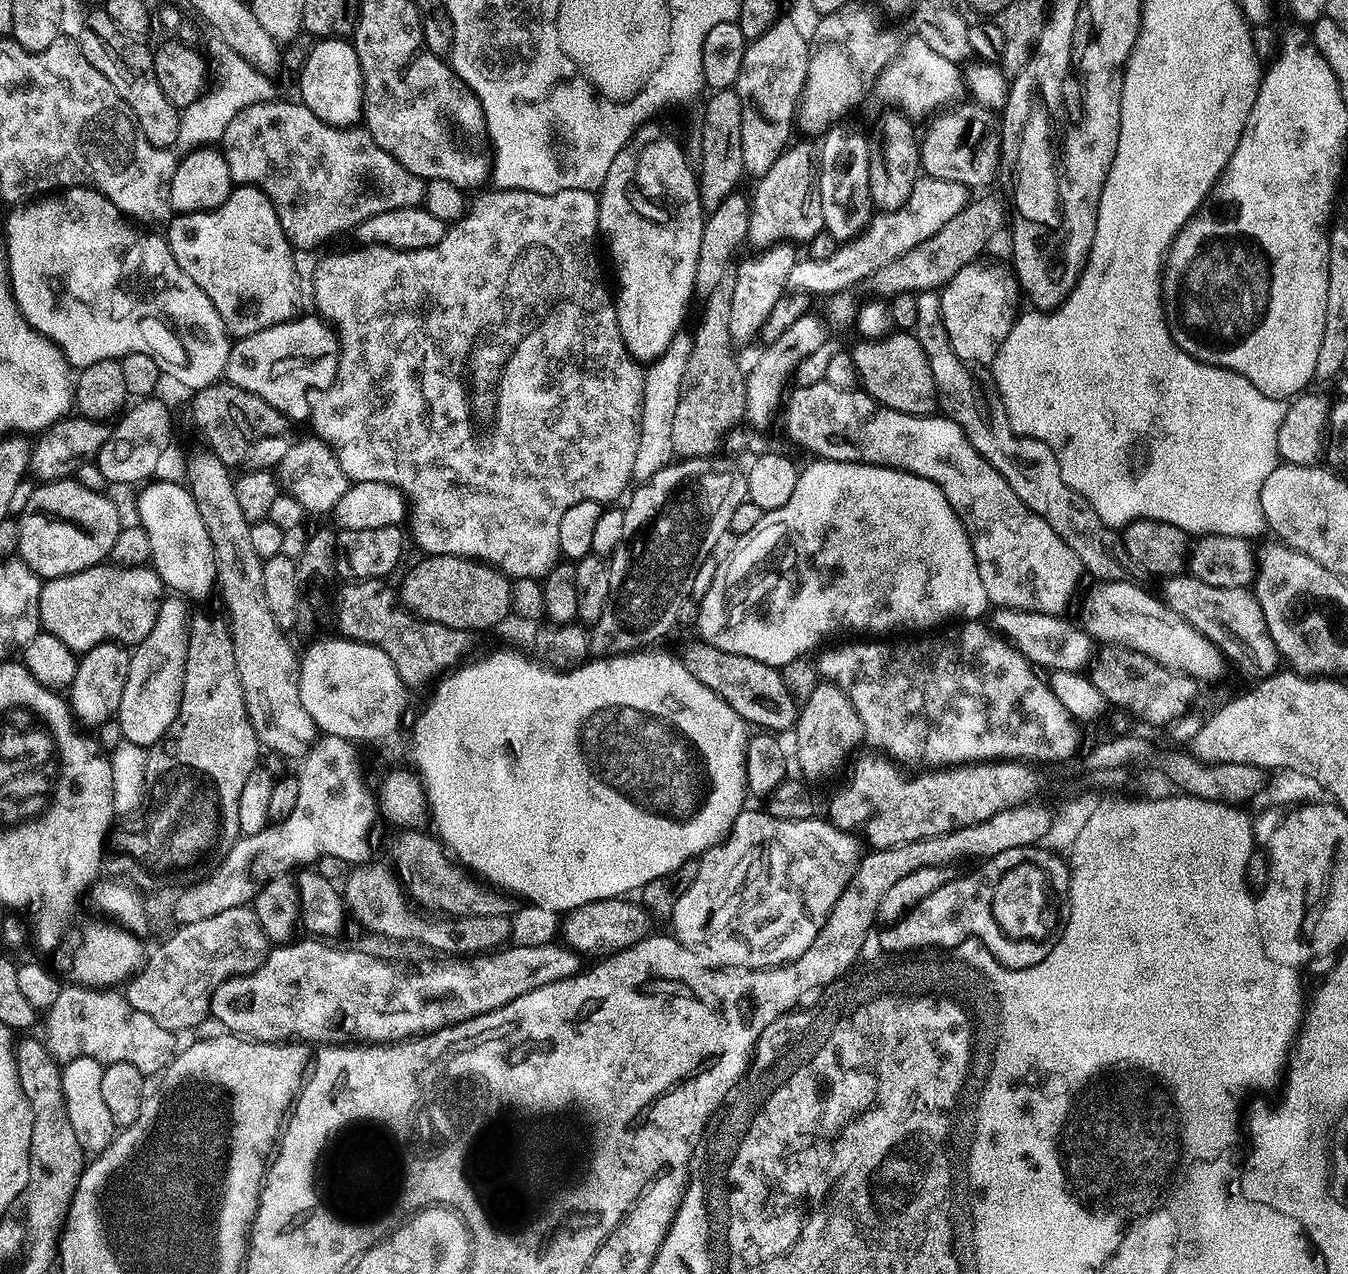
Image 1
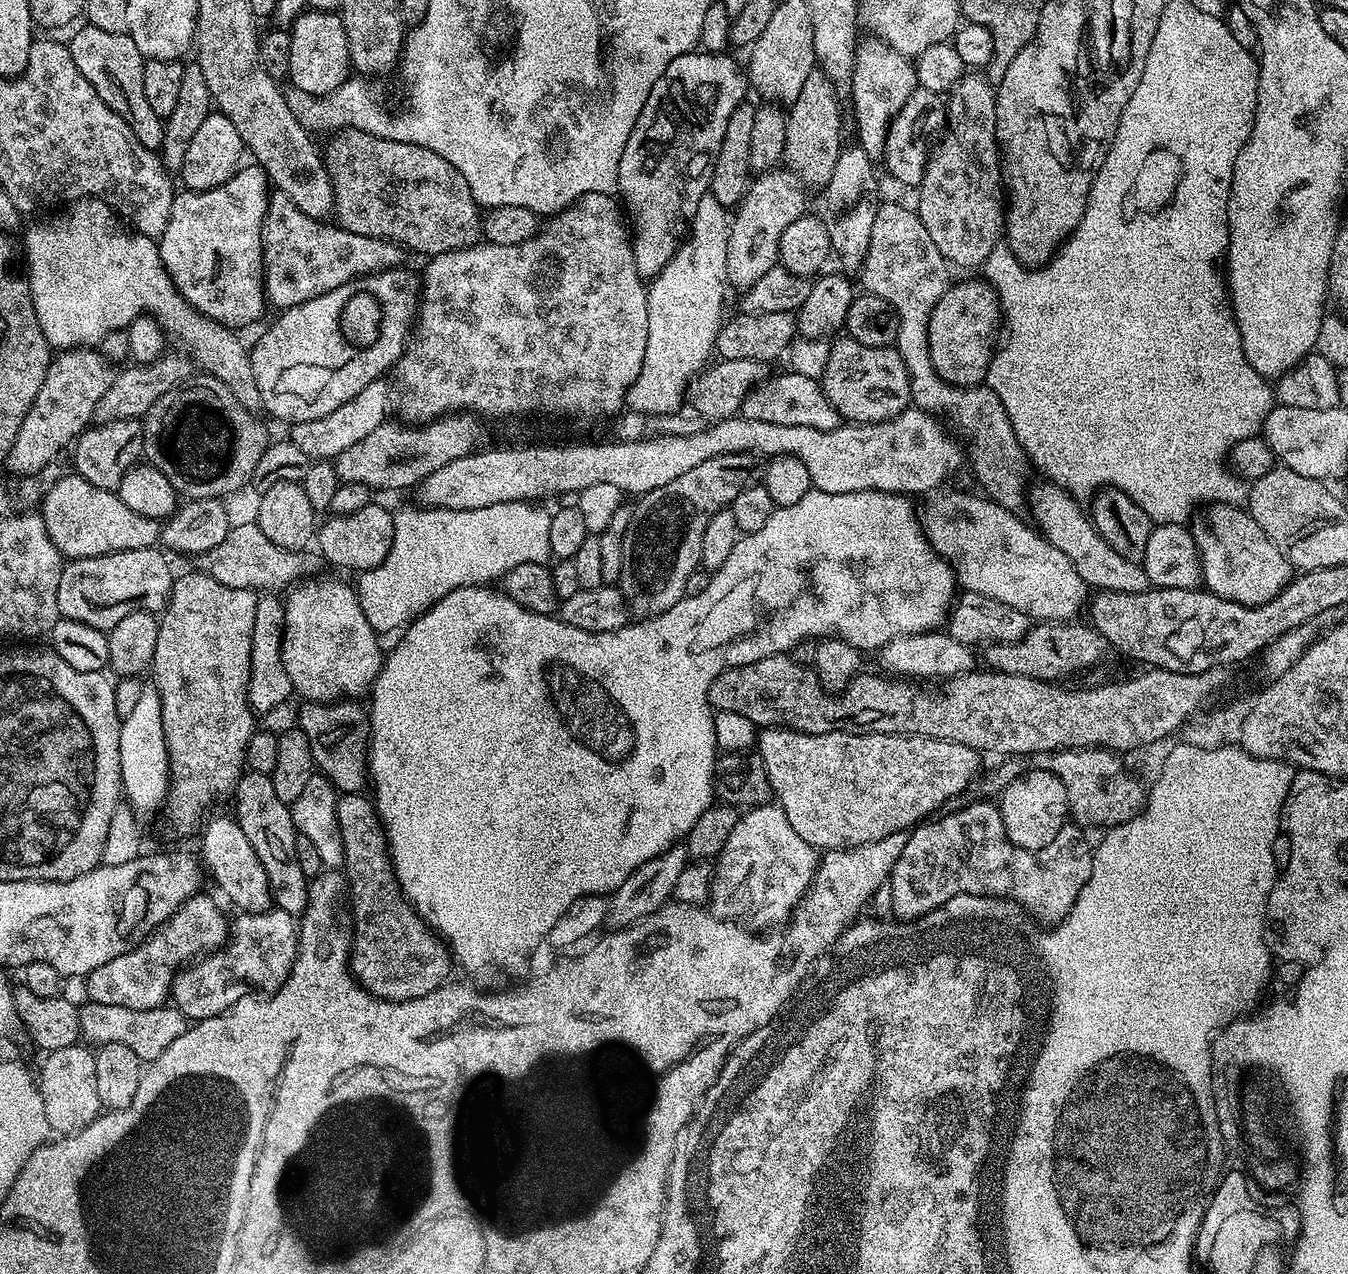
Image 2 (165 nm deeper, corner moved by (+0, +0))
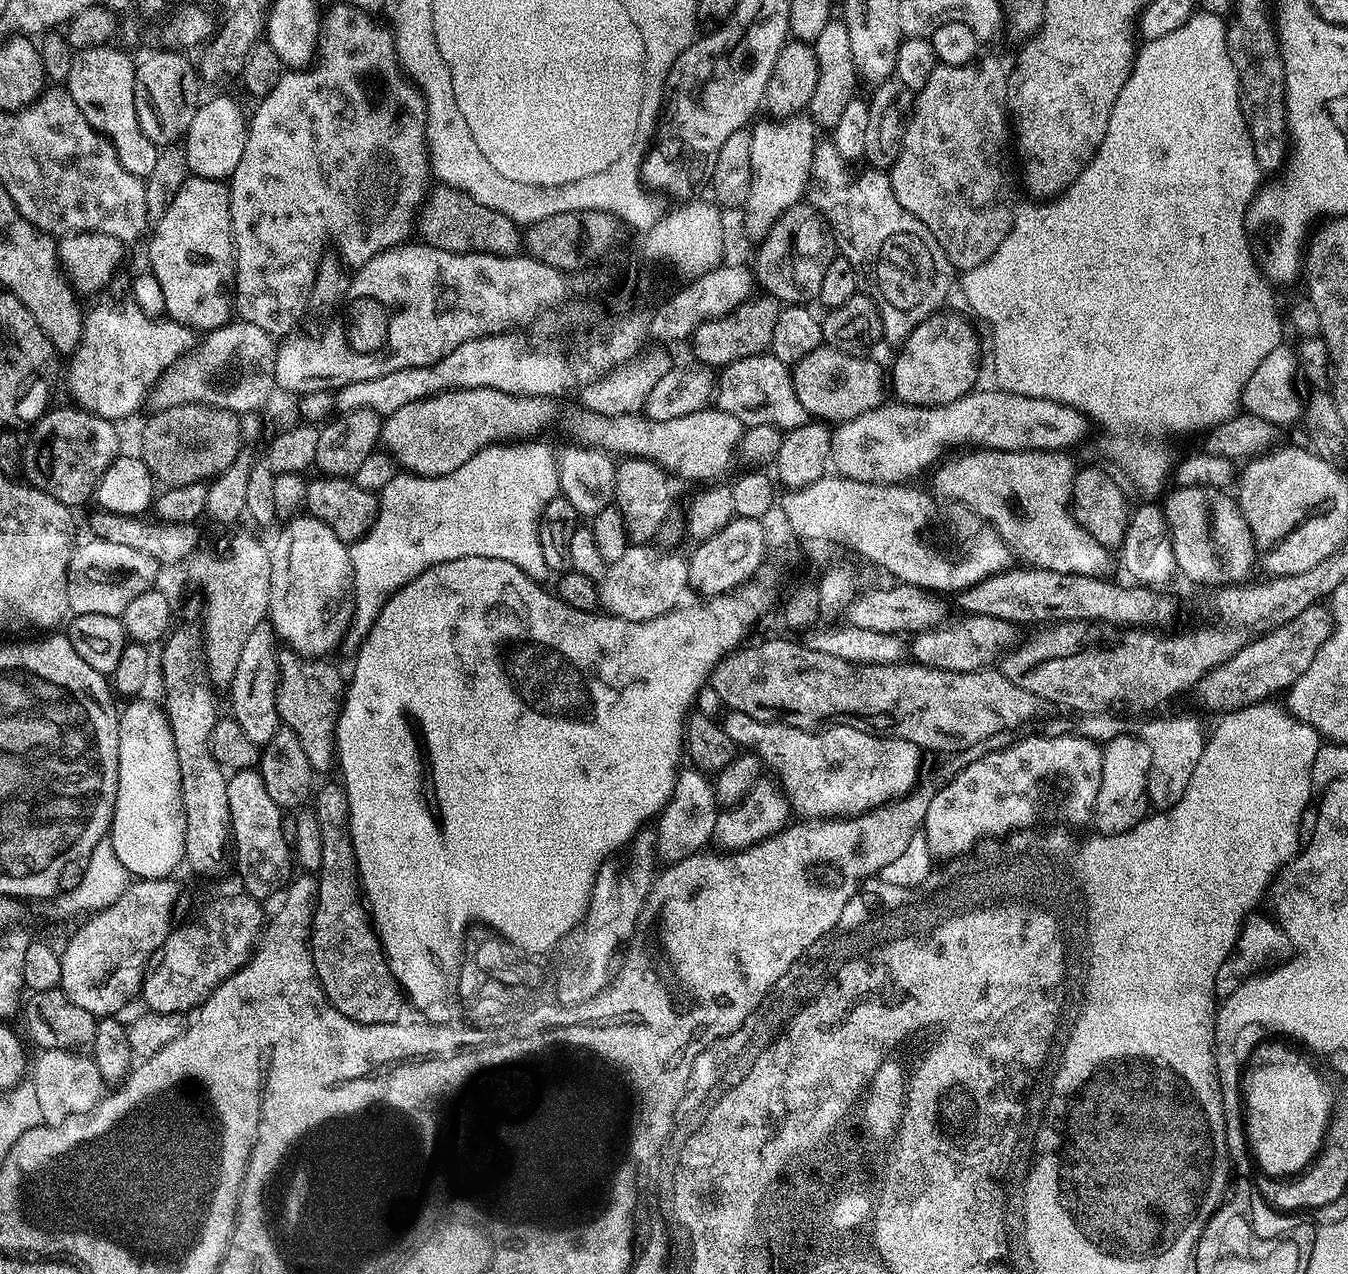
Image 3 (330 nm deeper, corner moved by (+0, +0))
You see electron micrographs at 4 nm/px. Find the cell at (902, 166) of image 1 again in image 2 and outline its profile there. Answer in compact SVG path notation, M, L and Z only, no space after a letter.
M879 38L861 39L856 50L852 89L852 116L856 119L858 146L866 150L873 162L879 161L884 154L886 134L890 122L906 106L910 94L916 89L916 65L909 57L898 54L889 44Z

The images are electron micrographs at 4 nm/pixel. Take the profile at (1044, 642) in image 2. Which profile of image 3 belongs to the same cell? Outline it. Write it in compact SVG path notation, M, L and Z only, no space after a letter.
M967 614L959 618L961 620L949 619L934 628L913 635L910 640L911 659L928 668L947 672L980 672L983 668L992 668L997 661L1007 656L1021 639L1021 629L1002 618Z

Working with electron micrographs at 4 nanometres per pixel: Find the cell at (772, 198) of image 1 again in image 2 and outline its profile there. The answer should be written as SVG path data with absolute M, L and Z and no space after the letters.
M814 70L806 82L802 82L802 94L787 109L786 146L783 163L787 171L796 177L805 189L823 190L834 174L834 162L838 162L840 141L840 102L834 85L819 70Z

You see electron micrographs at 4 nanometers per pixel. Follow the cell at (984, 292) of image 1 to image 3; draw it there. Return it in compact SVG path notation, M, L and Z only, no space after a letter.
M941 310L927 316L922 323L910 334L910 338L906 338L904 344L899 345L896 361L892 364L892 372L890 368L890 388L896 391L895 399L901 404L916 404L919 408L931 408L934 404L949 404L958 398L965 396L967 392L973 391L977 387L976 379L980 376L980 340L976 337L976 332L972 329L972 324L964 316L959 316L956 312L948 312L949 310Z

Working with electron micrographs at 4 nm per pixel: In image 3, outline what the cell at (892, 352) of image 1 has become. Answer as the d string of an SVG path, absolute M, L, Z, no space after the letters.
M821 346L810 350L806 358L791 365L794 394L808 412L820 422L853 420L885 403L886 372L864 354L852 355L840 349Z

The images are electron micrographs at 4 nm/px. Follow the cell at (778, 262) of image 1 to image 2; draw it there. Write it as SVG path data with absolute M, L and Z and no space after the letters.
M787 170L761 172L748 185L748 193L740 200L730 220L726 242L726 274L733 289L754 286L766 270L777 267L780 258L782 230L799 216L805 215L805 189Z

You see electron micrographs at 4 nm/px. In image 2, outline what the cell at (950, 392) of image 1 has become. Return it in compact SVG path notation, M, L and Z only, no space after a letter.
M884 203L877 207L874 230L870 230L870 246L864 255L864 263L858 269L858 275L864 283L865 293L877 296L892 308L897 324L894 347L906 364L912 404L929 414L945 412L949 420L947 423L961 437L969 436L972 439L970 464L972 460L972 472L976 475L977 482L984 487L983 495L995 500L1003 508L1019 513L1020 507L1023 504L1025 507L1026 504L1030 459L1025 448L1020 445L1020 439L1014 434L1012 423L998 394L991 392L987 386L955 388L936 373L930 362L930 314L950 286L948 271L948 261L944 259L938 246L934 246L930 234L926 234L926 226L922 226L920 217L911 207Z

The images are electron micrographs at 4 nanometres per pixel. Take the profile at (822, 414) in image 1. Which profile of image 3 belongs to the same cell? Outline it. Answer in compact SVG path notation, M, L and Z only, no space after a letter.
M771 354L742 358L719 369L714 404L726 414L734 414L740 424L750 428L772 424L775 428L787 430L807 424L810 420L802 402L798 402L798 394L794 394L789 365Z

